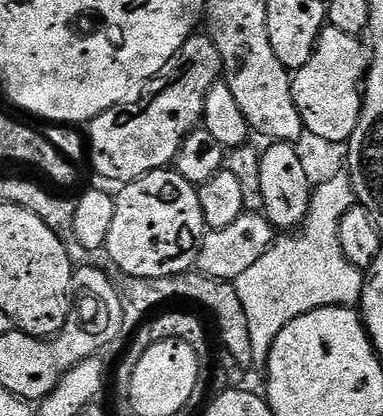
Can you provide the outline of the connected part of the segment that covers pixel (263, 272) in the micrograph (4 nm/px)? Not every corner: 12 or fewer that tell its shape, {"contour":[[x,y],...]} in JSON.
{"contour":[[341,172],[314,186],[298,235],[233,282],[256,366],[293,319],[358,306],[341,251],[356,203]]}

